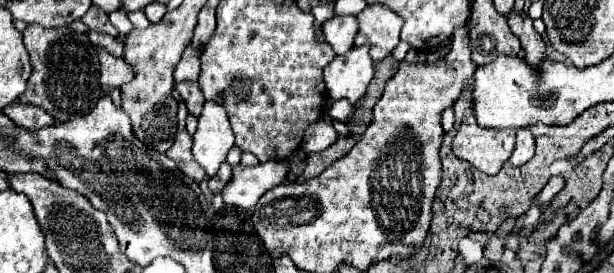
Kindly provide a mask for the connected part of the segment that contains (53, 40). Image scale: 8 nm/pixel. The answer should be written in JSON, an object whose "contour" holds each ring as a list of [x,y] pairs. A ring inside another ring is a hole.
{"contour":[[[27,26],[27,30],[23,32],[23,42],[31,56],[33,72],[27,90],[21,94],[19,102],[39,106],[59,122],[73,120],[93,110],[93,106],[101,98],[101,86],[97,48],[91,46],[87,34],[73,32],[69,26],[53,30],[45,30],[41,26]]]}

